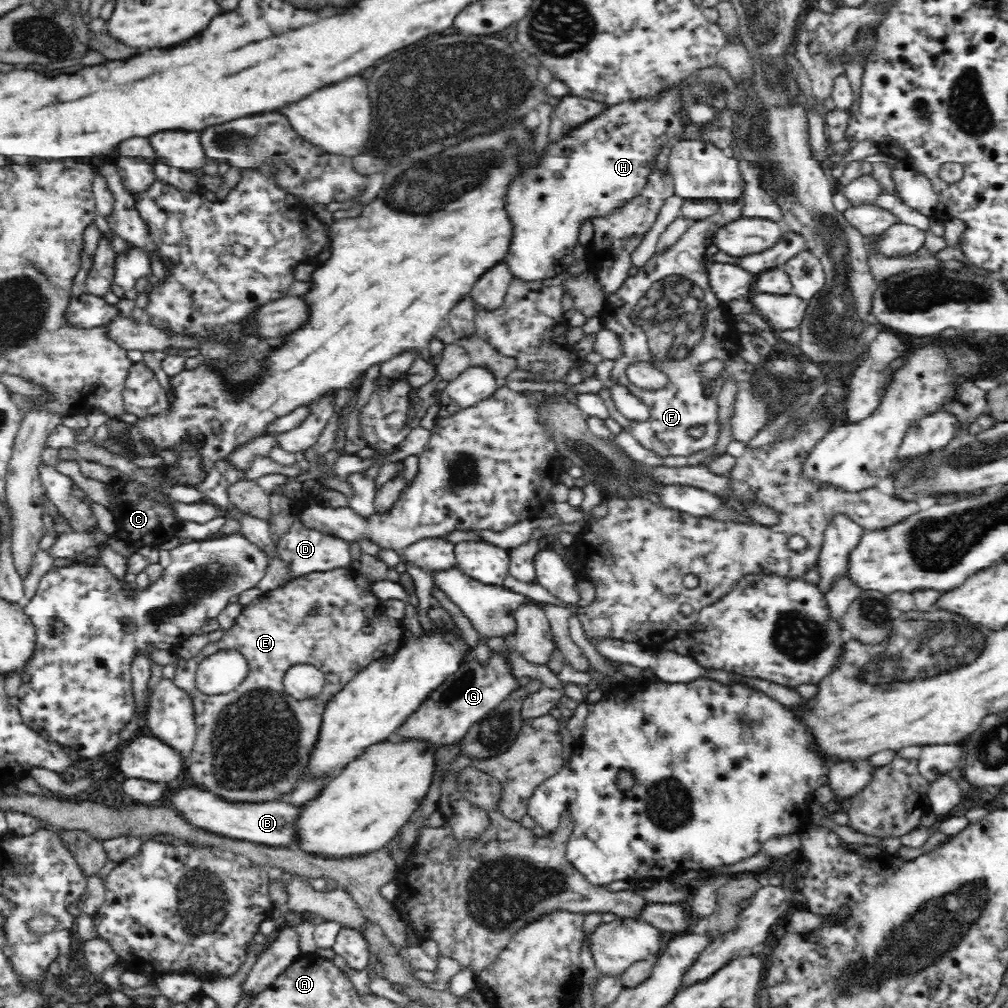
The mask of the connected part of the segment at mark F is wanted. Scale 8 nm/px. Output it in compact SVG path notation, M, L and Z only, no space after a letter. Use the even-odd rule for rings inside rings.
M742 195L733 198L733 201L724 199L717 214L690 222L687 231L670 250L655 254L638 269L636 275L626 277L622 286L608 295L606 306L598 313L603 326L620 335L624 343L624 354L613 361L615 365L611 368L609 380L630 388L632 394L642 399L650 407L650 418L644 422L628 421L618 412L609 388L600 389L597 394L606 406L605 412L644 448L660 457L686 457L716 444L720 434L717 396L728 376L736 380L738 387L730 420L734 440L748 444L775 416L777 403L773 390L756 376L757 367L740 359L740 349L736 345L738 331L733 327L734 317L709 287L707 263L704 261L714 232L739 220L743 216L743 208ZM640 360L654 360L668 375L668 384L660 390L649 392L636 388L625 370ZM710 360L723 360L726 365L714 380L707 380L700 374L700 365ZM698 426L704 429L703 435L690 435L690 430Z

